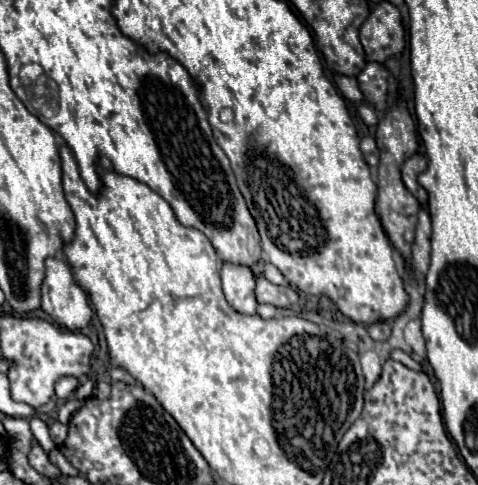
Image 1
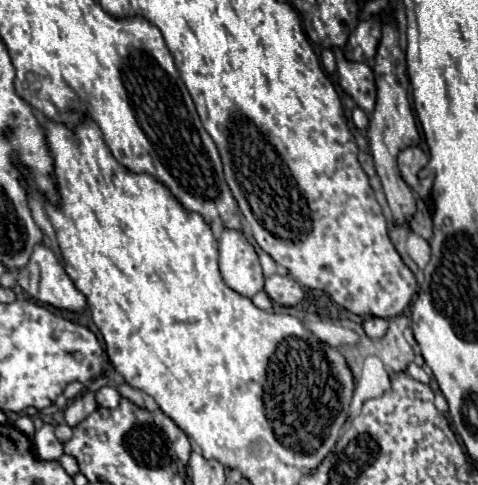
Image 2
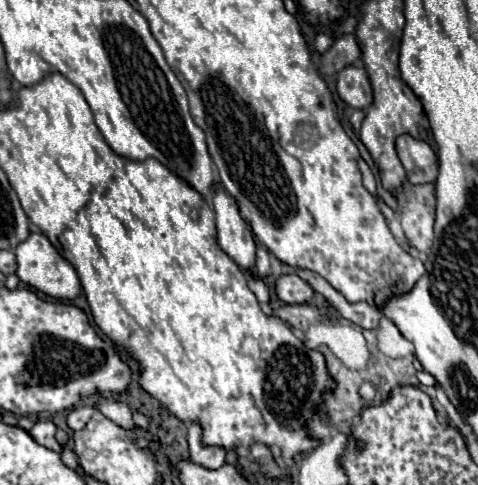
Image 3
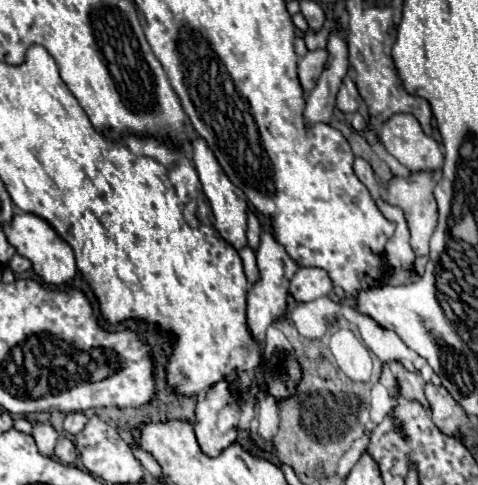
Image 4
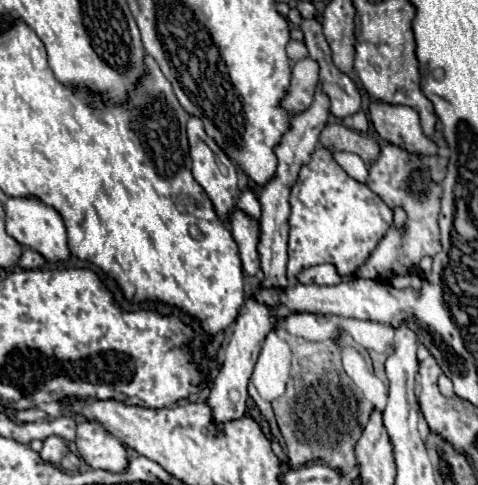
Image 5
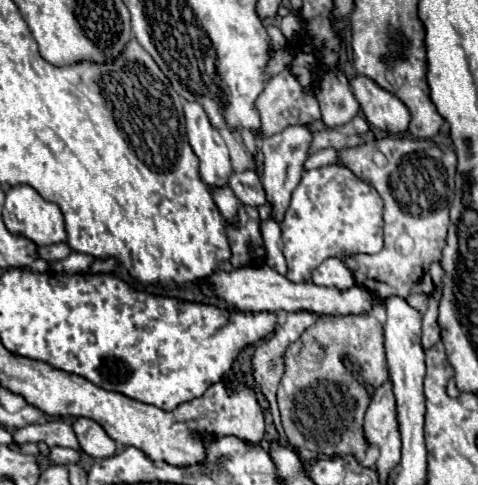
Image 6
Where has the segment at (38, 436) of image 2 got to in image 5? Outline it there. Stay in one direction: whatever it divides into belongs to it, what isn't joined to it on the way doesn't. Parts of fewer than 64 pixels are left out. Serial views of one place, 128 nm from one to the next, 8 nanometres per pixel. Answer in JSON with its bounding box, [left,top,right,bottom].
[40,436,68,464]

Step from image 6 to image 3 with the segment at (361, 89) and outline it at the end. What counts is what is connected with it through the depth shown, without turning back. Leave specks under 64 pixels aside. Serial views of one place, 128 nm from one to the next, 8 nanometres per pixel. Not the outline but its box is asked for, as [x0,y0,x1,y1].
[396,134,438,184]

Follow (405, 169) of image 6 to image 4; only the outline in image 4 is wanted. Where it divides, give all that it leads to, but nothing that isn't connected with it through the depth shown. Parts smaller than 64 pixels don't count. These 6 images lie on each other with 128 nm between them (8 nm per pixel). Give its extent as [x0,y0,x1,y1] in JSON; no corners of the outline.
[382,170,442,256]

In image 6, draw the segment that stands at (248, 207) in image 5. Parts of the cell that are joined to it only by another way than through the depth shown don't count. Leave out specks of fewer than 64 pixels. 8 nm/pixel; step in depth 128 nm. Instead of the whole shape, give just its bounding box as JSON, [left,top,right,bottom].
[228,170,266,206]

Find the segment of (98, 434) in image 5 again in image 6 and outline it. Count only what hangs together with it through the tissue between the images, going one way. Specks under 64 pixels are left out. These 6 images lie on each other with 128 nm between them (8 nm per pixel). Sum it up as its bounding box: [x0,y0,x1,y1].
[72,416,116,458]

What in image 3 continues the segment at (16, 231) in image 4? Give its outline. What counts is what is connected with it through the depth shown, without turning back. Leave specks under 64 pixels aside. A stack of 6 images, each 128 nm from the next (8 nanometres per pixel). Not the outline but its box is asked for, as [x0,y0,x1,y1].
[14,232,80,298]

